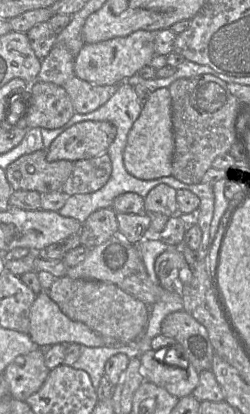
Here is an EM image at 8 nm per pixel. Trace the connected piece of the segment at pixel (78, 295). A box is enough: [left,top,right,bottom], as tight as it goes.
[47,276,149,346]

